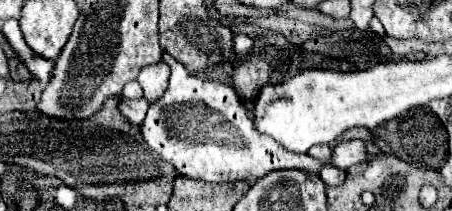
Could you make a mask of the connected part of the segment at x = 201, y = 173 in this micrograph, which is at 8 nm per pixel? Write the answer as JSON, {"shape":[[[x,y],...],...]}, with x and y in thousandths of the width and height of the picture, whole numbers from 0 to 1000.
{"shape":[[[367,246],[358,251],[358,289],[381,322],[372,436],[363,436],[350,493],[332,493],[314,578],[314,645],[319,673],[367,768],[385,777],[403,834],[465,872],[522,853],[549,853],[558,872],[602,806],[708,815],[708,758],[695,758],[681,730],[642,720],[597,645],[575,635],[513,408],[416,351],[412,322],[389,303]]]}

